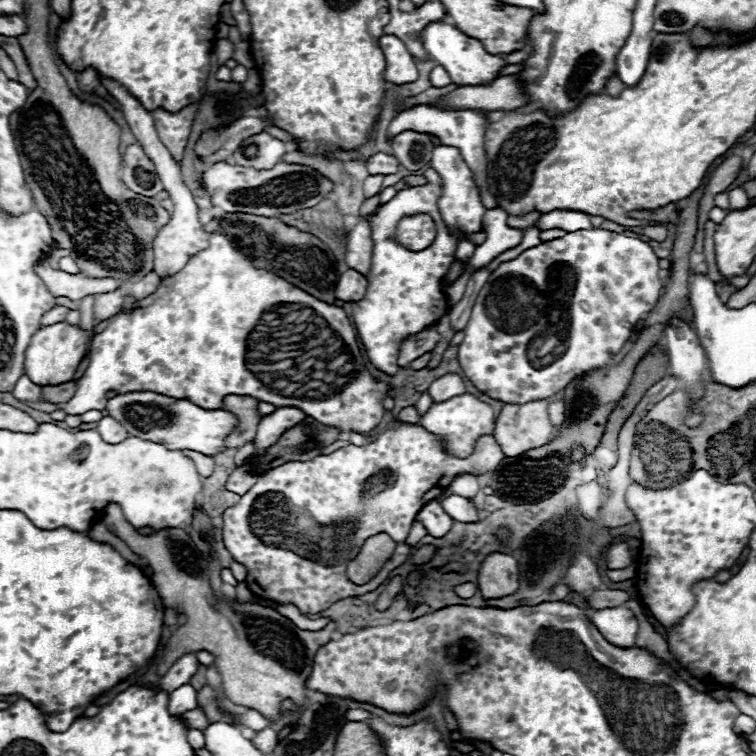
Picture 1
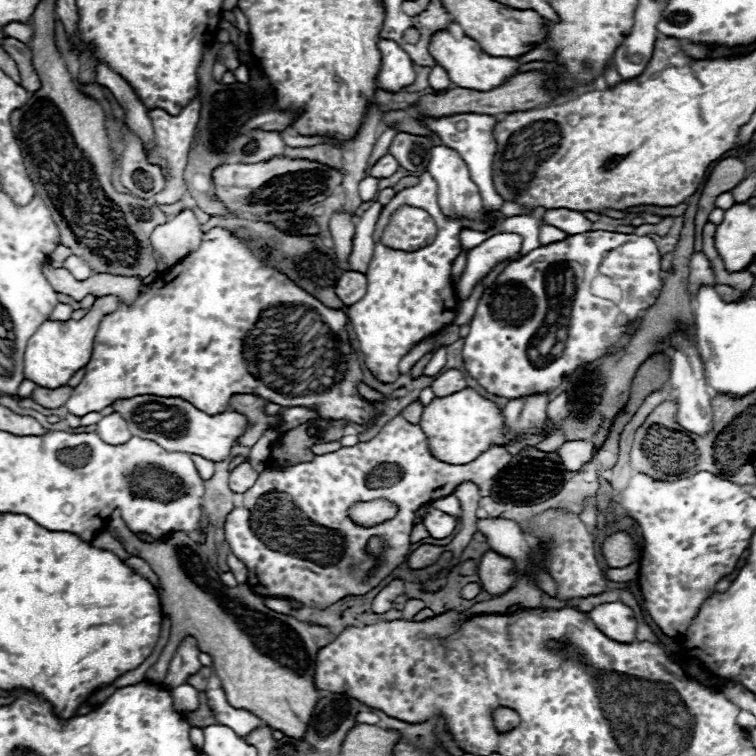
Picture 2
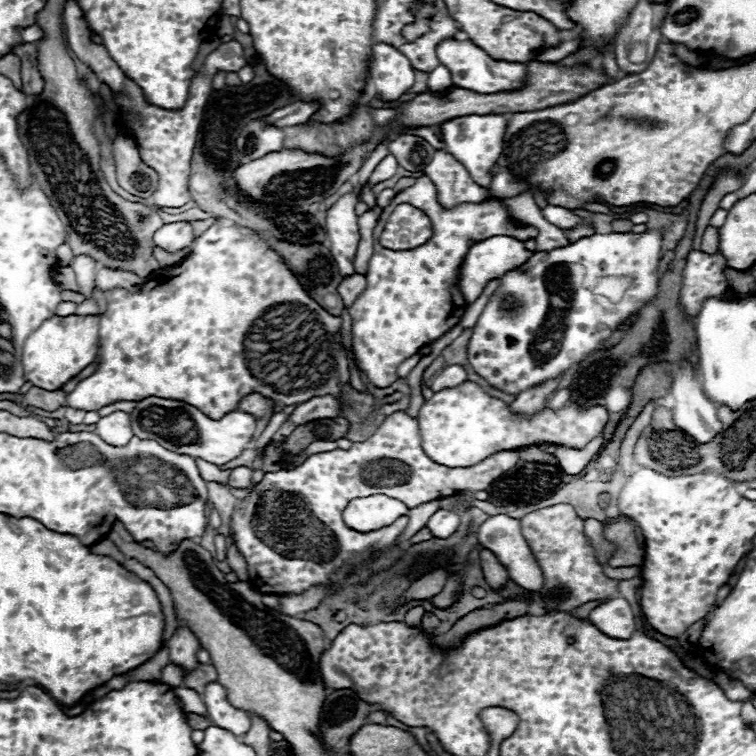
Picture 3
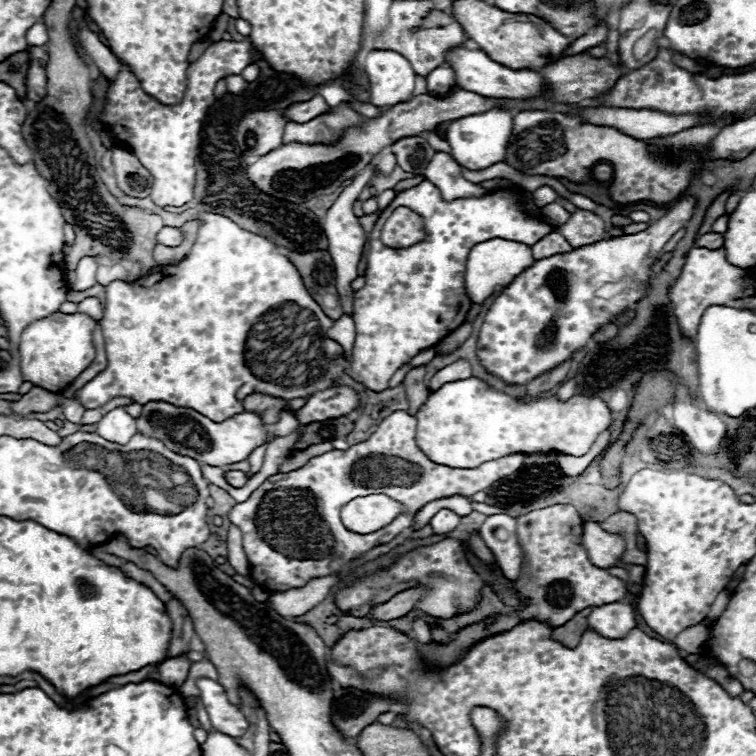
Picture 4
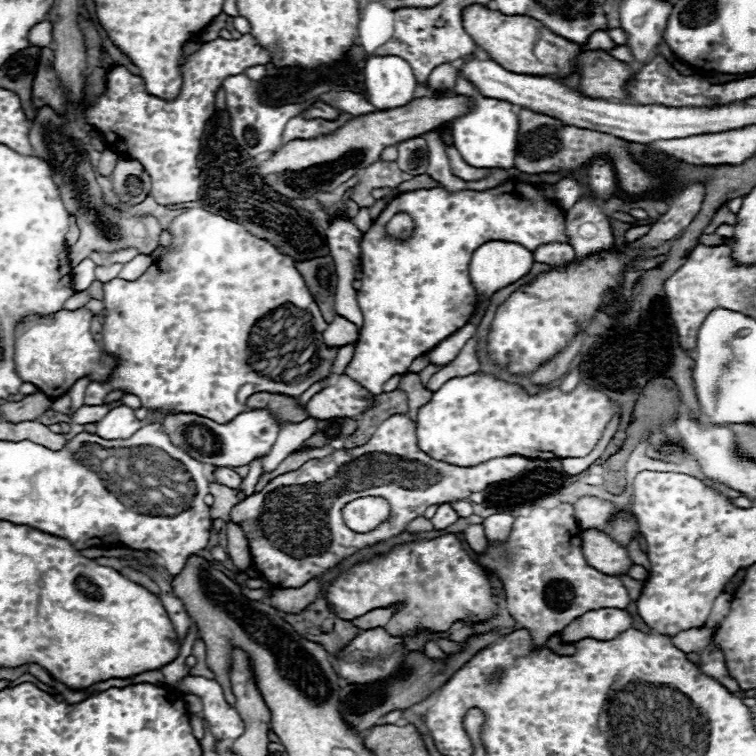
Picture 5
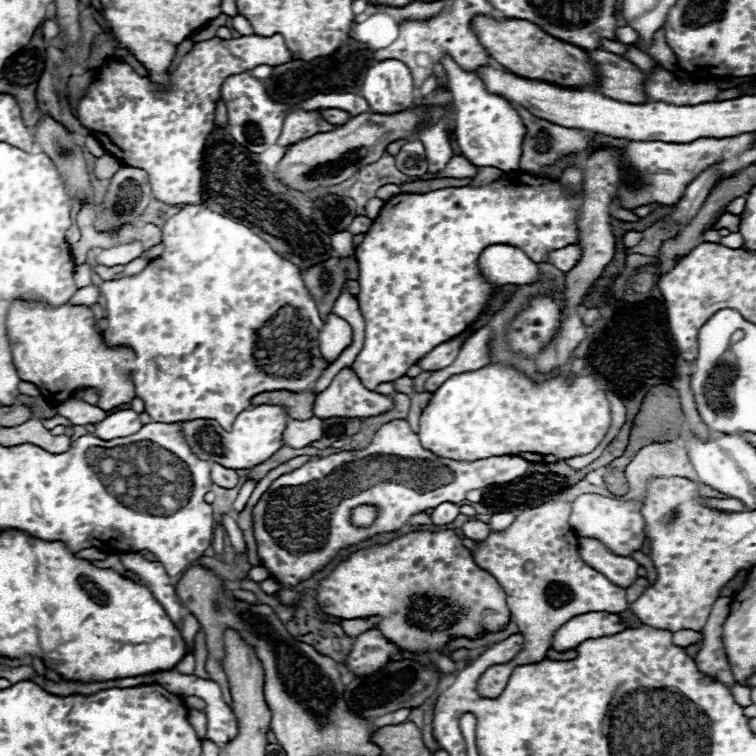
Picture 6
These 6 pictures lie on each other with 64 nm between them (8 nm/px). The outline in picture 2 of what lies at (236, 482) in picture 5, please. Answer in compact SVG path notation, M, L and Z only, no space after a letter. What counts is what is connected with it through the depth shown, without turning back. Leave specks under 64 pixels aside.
M244 462L244 464L240 464L238 468L234 468L234 470L230 472L230 482L228 482L228 486L230 486L232 492L242 494L242 492L246 492L250 486L254 486L256 478L258 478L258 472L256 472L248 462Z

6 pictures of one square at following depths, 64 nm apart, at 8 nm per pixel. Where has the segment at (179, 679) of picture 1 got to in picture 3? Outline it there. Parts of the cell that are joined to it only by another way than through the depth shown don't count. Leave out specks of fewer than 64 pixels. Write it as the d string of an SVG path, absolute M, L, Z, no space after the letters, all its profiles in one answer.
M180 628L168 642L170 648L170 662L182 668L182 672L192 672L198 668L198 658L196 652L200 650L198 638L188 630Z

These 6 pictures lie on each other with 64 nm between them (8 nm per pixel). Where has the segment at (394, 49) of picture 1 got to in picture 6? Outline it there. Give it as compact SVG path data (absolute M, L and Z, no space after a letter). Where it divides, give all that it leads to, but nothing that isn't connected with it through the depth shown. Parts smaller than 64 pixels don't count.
M400 60L374 62L364 78L362 96L372 112L390 114L414 104L414 82L410 68Z

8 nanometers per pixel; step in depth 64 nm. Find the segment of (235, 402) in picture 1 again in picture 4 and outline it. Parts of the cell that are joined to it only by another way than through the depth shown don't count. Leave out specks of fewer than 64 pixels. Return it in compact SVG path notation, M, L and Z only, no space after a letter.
M250 394L244 400L244 410L260 414L262 416L262 422L266 426L278 422L280 410L284 410L284 406L286 406L284 400L274 398L274 396L266 396L266 394Z

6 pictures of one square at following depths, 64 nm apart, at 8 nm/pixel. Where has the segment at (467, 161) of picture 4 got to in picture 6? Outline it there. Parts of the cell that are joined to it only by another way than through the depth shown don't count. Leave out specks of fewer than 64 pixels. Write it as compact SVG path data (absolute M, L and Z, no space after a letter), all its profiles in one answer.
M444 58L442 66L448 70L448 88L452 92L462 92L462 108L454 112L456 122L456 142L462 156L474 166L494 166L504 172L518 170L518 160L522 154L522 136L526 132L514 106L496 94L486 92L484 84L470 72L464 72L452 58Z

